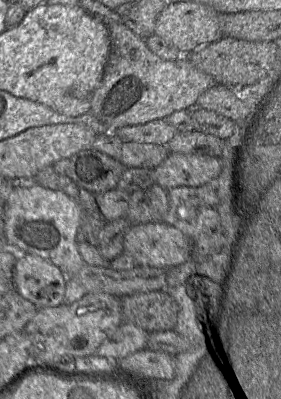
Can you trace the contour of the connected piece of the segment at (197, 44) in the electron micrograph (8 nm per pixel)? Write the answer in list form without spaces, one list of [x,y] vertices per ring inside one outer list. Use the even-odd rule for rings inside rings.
[[[195,1],[168,2],[156,20],[154,34],[188,54],[223,38],[219,15]]]

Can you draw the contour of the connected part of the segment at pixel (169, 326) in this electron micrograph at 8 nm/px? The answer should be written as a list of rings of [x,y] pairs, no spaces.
[[[165,290],[138,293],[121,298],[125,322],[148,333],[173,330],[178,318],[178,304]]]

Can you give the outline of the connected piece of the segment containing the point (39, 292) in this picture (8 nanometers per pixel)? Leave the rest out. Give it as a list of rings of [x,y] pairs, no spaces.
[[[16,253],[14,283],[18,292],[38,309],[63,304],[68,276],[62,269],[38,255]]]

